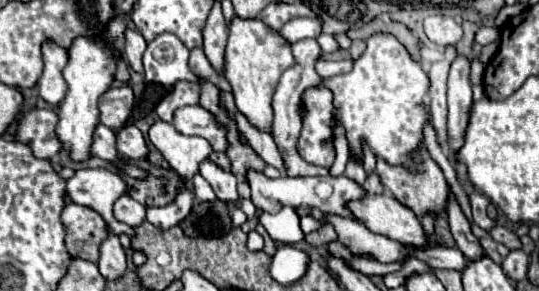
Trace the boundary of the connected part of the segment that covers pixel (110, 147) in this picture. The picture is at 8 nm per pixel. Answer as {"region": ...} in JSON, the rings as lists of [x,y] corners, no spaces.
{"region":[[[98,124],[96,130],[94,130],[94,138],[92,138],[92,140],[94,140],[94,142],[92,142],[92,154],[94,154],[94,156],[98,156],[98,158],[102,158],[102,160],[110,160],[110,162],[116,164],[118,168],[122,168],[128,176],[134,176],[134,178],[144,178],[144,176],[146,176],[144,170],[128,166],[126,160],[118,156],[116,148],[114,148],[116,136],[114,136],[114,132],[112,132],[108,126]]]}

